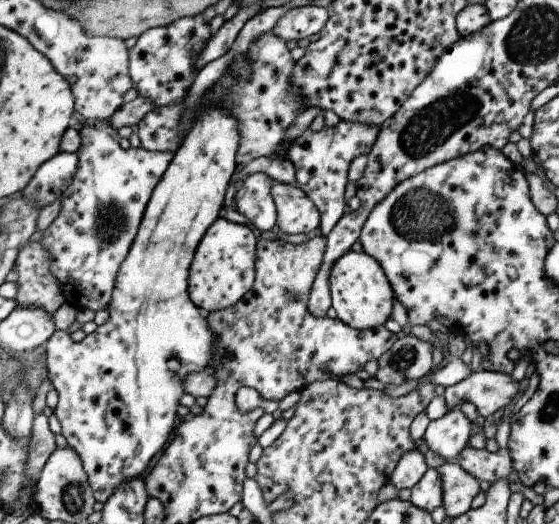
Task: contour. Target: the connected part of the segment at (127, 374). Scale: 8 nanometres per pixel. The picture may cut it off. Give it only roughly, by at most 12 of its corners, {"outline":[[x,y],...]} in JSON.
{"outline":[[209,101],[150,195],[109,319],[44,344],[96,501],[216,359],[189,296],[237,165]]}

